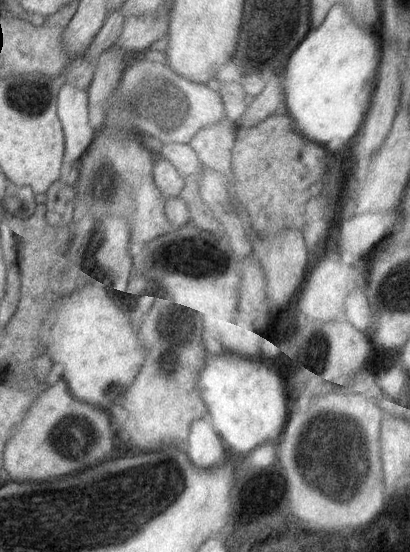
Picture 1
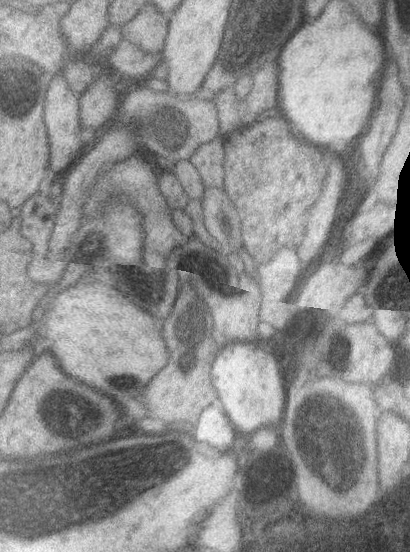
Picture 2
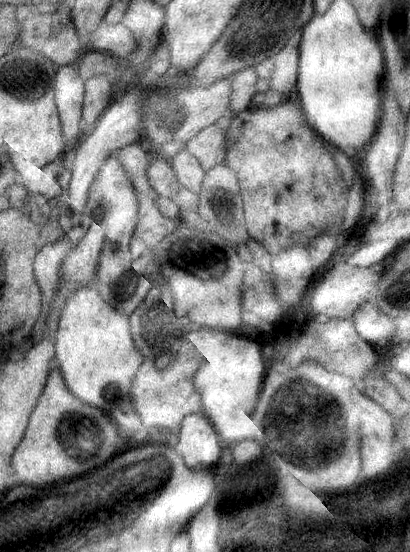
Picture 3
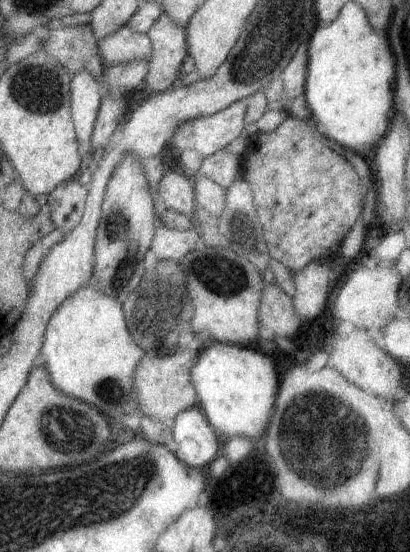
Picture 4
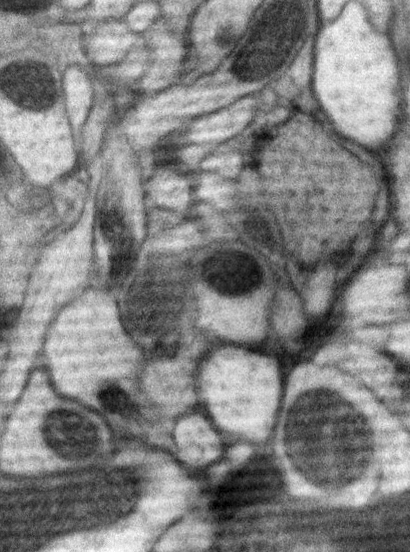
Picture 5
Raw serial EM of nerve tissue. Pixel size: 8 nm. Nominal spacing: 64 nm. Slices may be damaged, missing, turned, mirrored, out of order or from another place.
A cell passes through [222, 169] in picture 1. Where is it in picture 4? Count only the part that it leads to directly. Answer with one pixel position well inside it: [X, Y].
[224, 168]

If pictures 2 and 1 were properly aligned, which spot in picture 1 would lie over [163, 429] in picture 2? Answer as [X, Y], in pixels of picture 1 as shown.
[156, 445]

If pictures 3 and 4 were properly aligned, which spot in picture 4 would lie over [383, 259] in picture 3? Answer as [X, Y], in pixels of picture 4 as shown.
[397, 256]

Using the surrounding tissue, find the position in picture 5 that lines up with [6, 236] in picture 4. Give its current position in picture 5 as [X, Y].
[10, 231]

